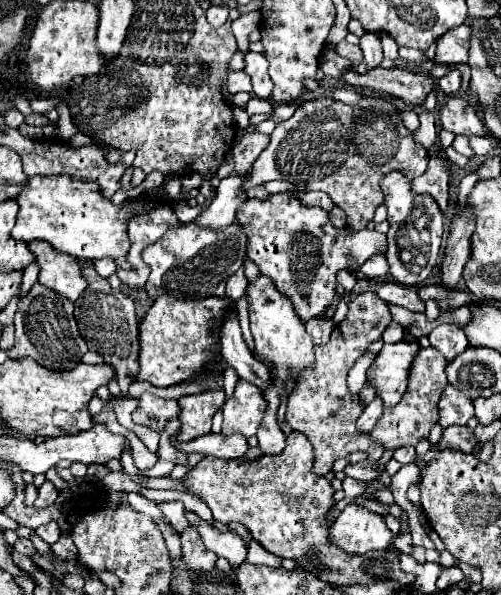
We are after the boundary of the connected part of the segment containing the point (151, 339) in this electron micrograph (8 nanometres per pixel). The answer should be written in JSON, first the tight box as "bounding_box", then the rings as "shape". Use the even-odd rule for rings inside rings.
{"bounding_box":[135,296,233,388],"shape":[[[159,296],[153,306],[139,320],[139,374],[135,380],[145,380],[157,388],[167,388],[189,380],[201,372],[207,360],[217,352],[215,332],[209,326],[213,320],[223,320],[225,310],[233,302],[229,298],[215,300],[177,300],[169,296]]]}

